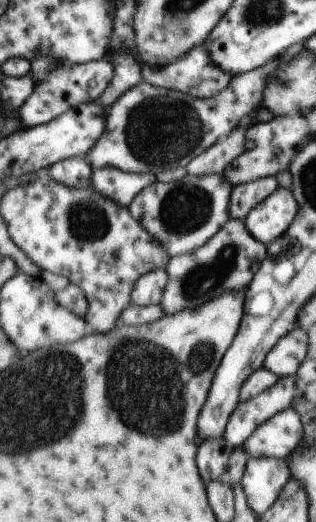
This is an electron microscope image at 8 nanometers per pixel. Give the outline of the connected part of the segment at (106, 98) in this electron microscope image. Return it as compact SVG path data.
M111 55L109 59L115 66L114 79L109 88L98 99L105 108L109 109L127 90L139 85L142 80L141 66L132 55Z

